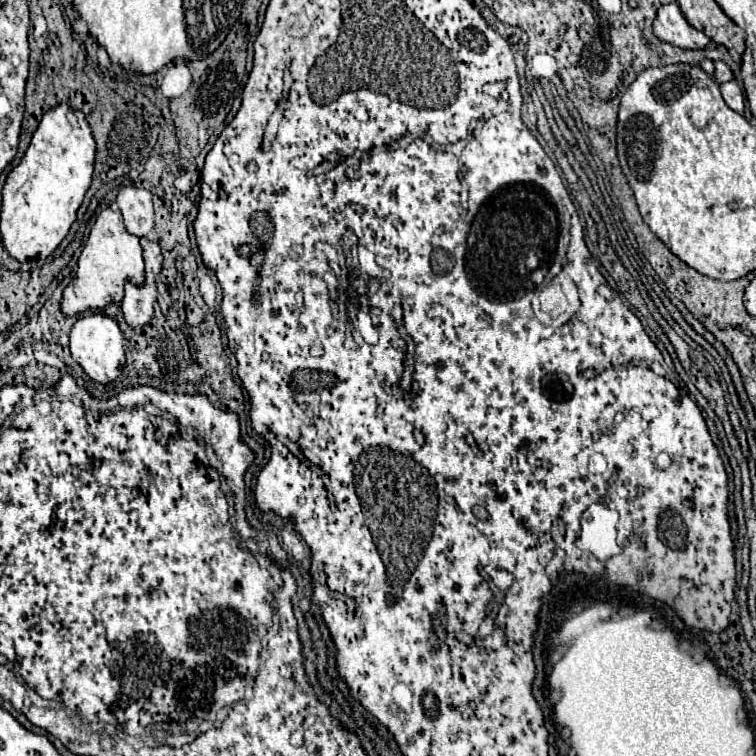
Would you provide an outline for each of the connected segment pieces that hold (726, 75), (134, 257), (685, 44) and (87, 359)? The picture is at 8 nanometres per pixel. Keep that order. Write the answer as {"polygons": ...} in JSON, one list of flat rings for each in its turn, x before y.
{"polygons":[[[716,60,716,62,714,62,714,66,716,66,716,70,714,70,714,78,716,78,716,82,718,82,718,84,728,82,728,80,732,80,732,78,734,78,734,76,732,76,732,70,730,70,722,60]],[[106,208,96,218,88,242,80,254,76,278,64,288,62,294,62,312,74,316,84,310,104,308,110,302,120,302,124,296,124,282,132,280,136,284,144,282,144,260,138,236,132,236,124,230,124,220,118,210]],[[678,2,660,6,658,16,654,20,654,34,662,42,668,42,668,44,684,48,684,50,706,48,710,44,710,38,704,32,700,32,688,24]],[[96,314,82,316,74,322,70,330,70,352,72,358,82,366,82,370,98,384,108,384,120,376,120,366,124,366,124,334,112,316]]]}

